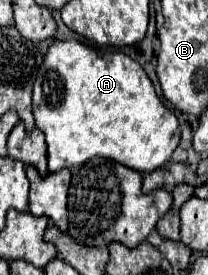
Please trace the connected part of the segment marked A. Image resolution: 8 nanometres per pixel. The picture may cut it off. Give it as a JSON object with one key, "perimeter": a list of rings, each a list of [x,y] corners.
{"perimeter":[[[56,40],[34,82],[34,118],[48,144],[48,170],[76,168],[100,156],[140,174],[170,162],[180,144],[178,118],[162,104],[144,68],[122,52],[98,54],[78,40]]]}

